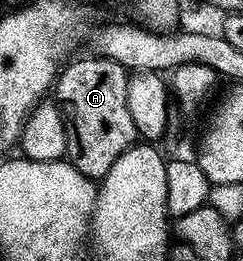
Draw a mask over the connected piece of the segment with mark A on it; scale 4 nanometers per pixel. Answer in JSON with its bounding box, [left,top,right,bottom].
[53,58,137,181]

